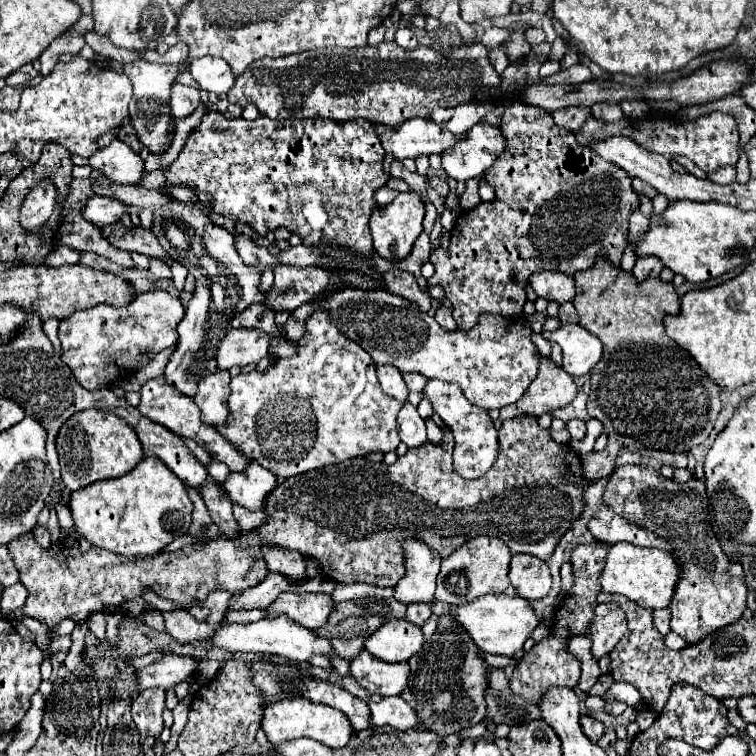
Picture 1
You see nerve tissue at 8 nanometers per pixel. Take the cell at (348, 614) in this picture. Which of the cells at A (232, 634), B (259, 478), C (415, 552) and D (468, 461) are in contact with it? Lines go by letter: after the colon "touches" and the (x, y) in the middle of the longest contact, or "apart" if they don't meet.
A: touches (327, 640)
B: apart
C: touches (399, 601)
D: apart

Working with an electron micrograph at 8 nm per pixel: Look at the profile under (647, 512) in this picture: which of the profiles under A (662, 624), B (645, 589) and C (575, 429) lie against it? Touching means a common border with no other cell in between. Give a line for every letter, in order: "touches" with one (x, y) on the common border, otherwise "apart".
A: touches (670, 618)
B: touches (678, 578)
C: apart

